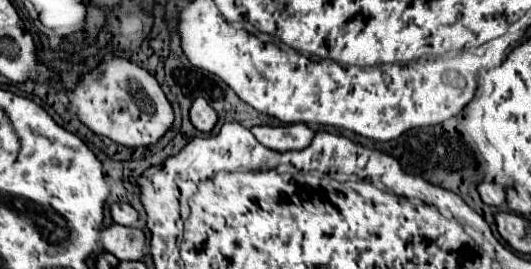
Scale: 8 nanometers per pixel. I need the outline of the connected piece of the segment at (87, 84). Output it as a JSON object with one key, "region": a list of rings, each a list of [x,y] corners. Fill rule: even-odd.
{"region":[[[106,57],[100,67],[104,71],[102,79],[98,79],[98,71],[88,73],[82,77],[78,89],[68,95],[78,119],[94,133],[126,147],[158,143],[174,123],[174,107],[158,81],[146,69],[120,57]]]}

